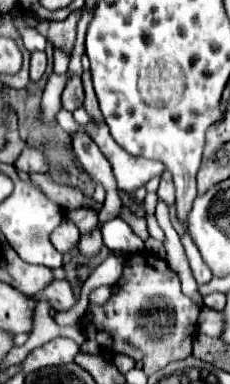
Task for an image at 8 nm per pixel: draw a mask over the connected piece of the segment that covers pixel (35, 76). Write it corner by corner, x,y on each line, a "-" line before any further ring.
32,52
30,60
30,80
38,82
46,70
46,54
44,52

